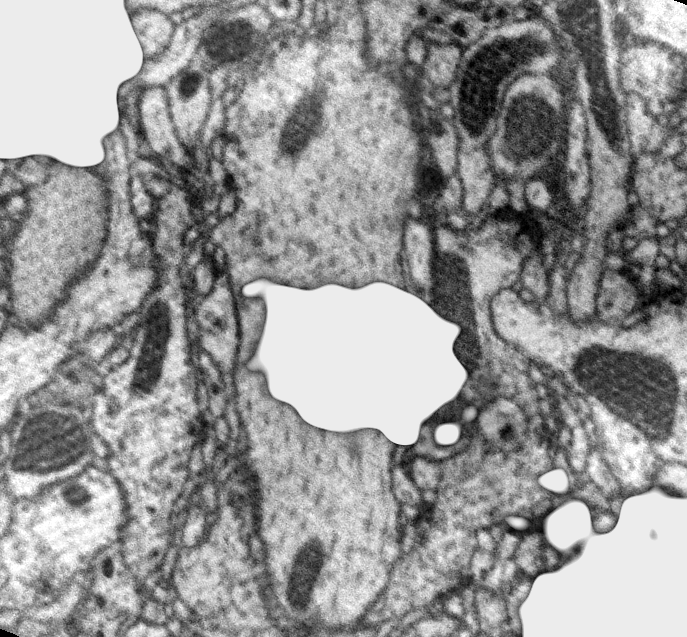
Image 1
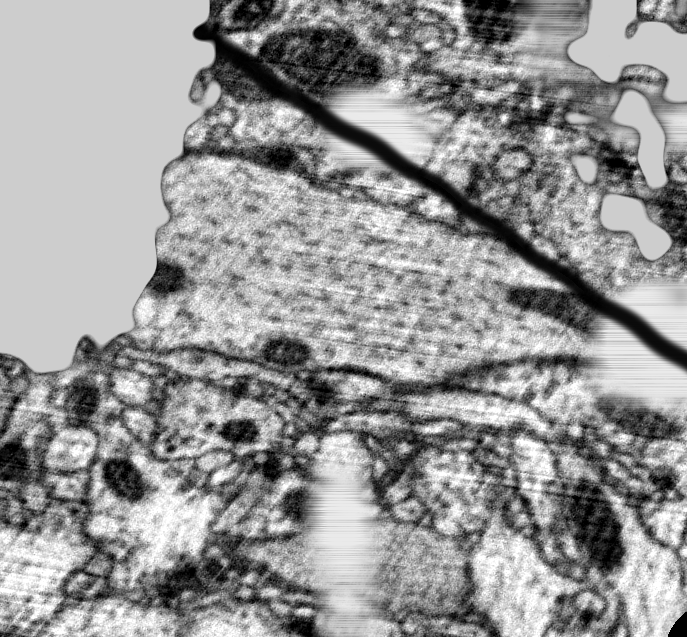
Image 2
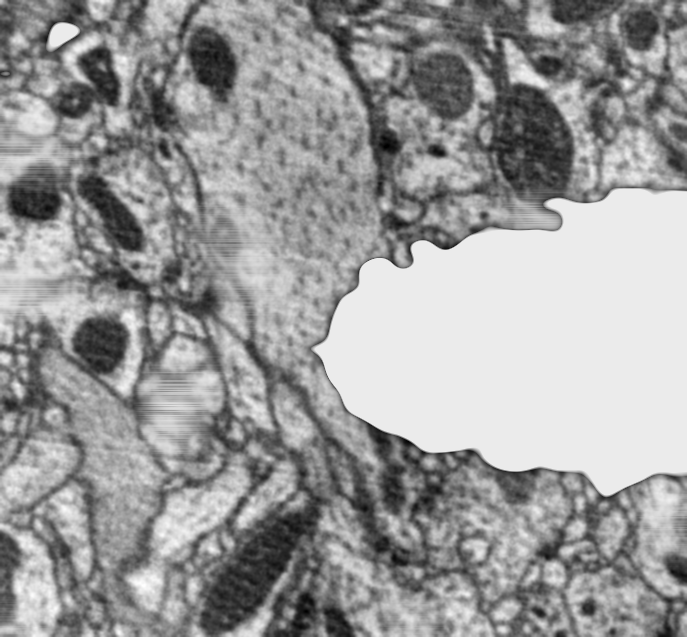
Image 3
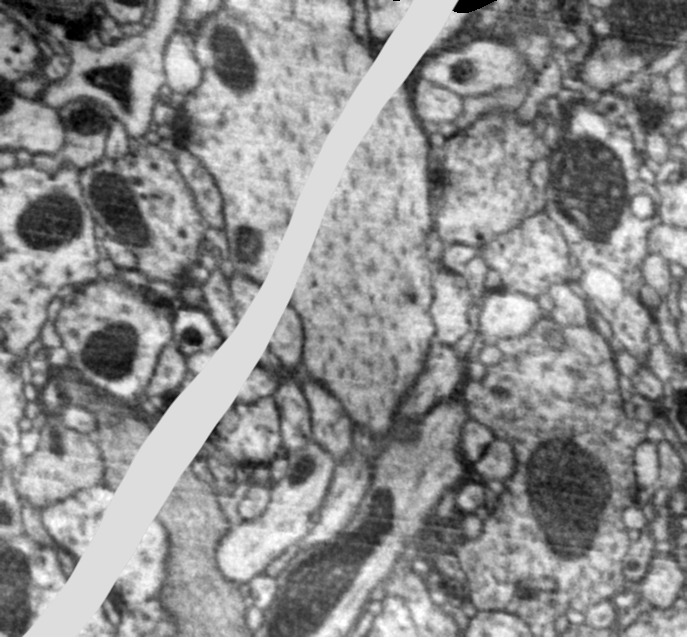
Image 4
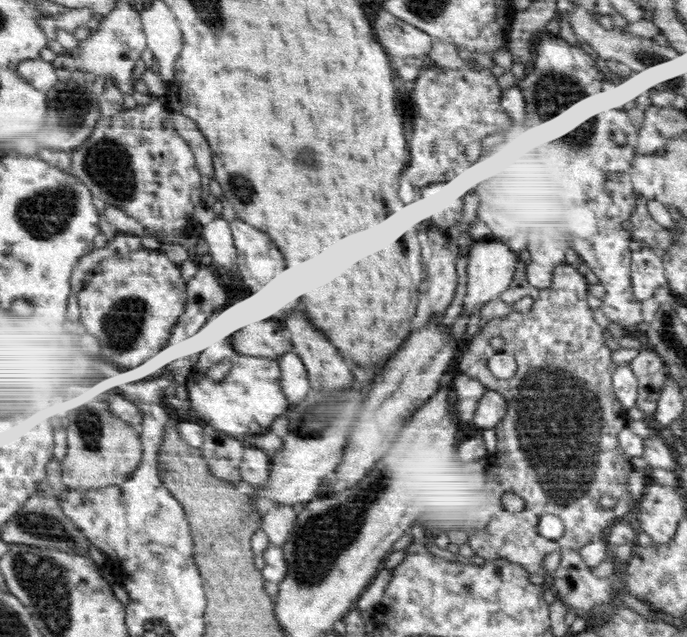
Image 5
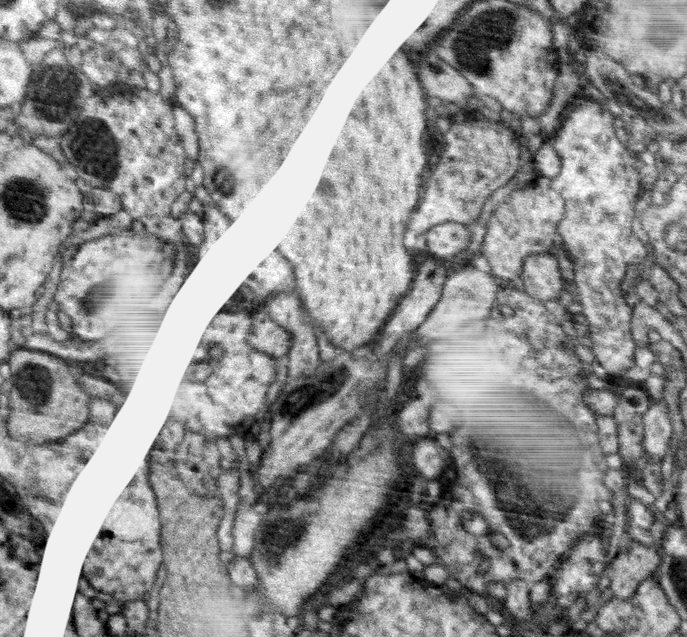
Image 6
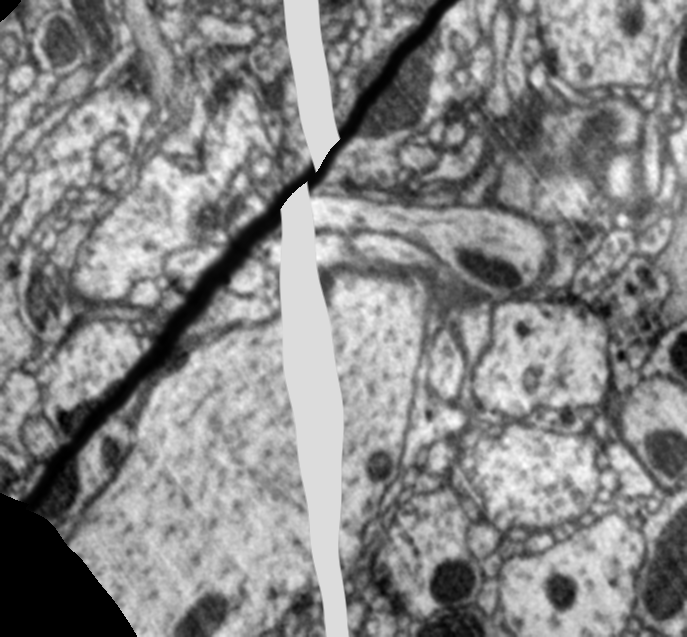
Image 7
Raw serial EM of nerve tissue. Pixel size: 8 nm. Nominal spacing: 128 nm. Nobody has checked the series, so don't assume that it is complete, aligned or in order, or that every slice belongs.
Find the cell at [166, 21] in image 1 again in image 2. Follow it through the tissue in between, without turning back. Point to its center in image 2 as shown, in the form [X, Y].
[73, 447]

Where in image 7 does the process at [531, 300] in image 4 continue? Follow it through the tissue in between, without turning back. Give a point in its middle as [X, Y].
[503, 251]

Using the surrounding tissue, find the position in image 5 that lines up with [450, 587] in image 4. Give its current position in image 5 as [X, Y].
[456, 539]

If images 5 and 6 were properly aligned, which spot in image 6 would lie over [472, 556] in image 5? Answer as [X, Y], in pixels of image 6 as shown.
[434, 574]

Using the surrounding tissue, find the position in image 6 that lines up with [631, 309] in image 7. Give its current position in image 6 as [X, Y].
[197, 464]

